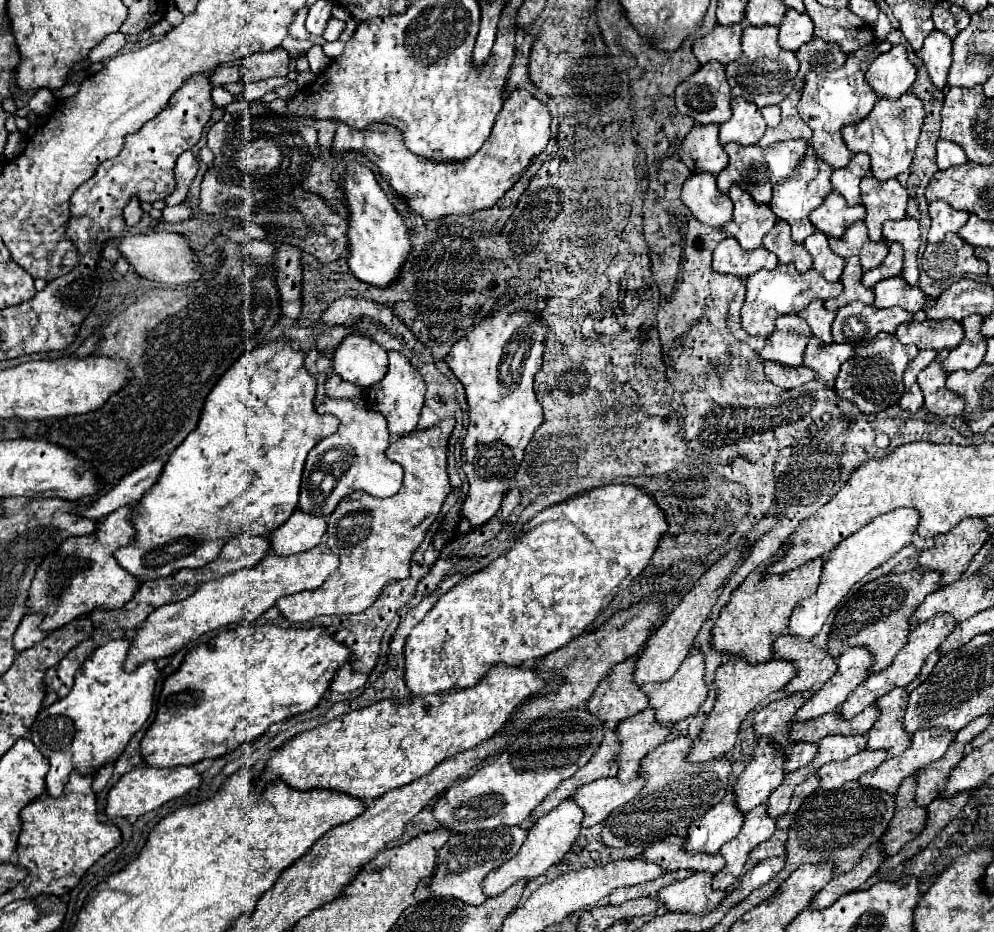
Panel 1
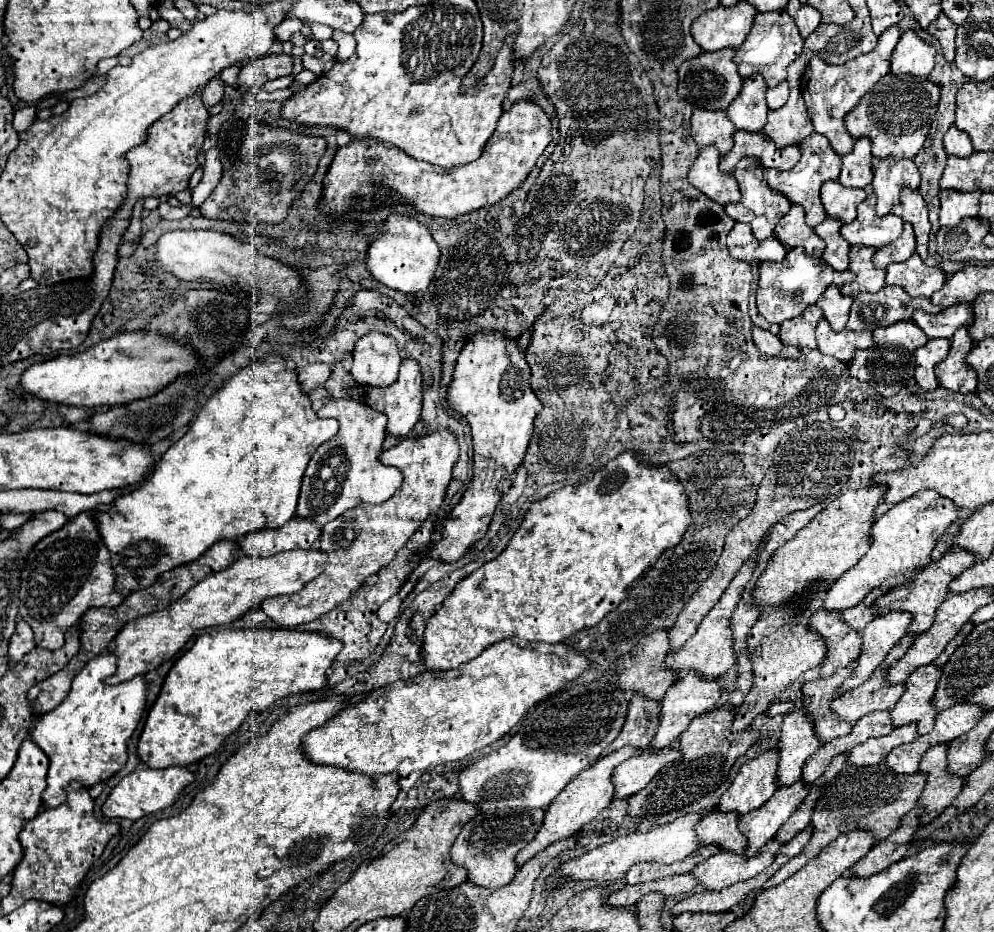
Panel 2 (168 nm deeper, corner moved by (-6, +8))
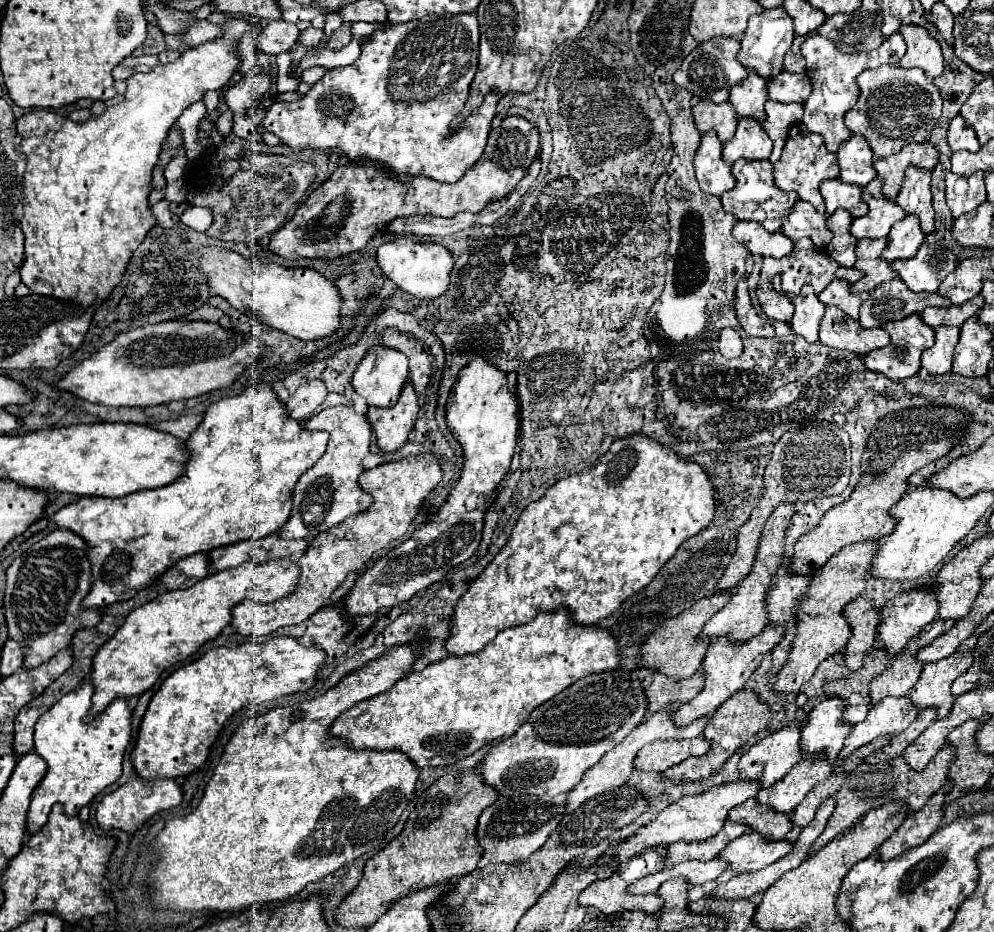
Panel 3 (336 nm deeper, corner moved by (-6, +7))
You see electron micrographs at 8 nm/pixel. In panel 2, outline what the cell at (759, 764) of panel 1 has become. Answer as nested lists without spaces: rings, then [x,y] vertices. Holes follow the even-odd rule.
[[[806,708],[794,710],[784,716],[782,724],[782,740],[778,742],[780,766],[778,766],[778,782],[780,786],[790,786],[800,780],[802,768],[806,760],[816,754],[826,742],[820,740],[814,732],[814,718],[806,712]]]

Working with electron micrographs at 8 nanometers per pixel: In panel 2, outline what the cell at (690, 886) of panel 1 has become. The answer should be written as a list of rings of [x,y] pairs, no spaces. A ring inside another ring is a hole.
[[[720,850],[712,858],[700,862],[692,874],[706,886],[708,890],[722,890],[742,880],[750,880],[762,870],[766,870],[774,862],[774,854],[760,852],[752,858],[744,854],[736,854],[730,850]]]

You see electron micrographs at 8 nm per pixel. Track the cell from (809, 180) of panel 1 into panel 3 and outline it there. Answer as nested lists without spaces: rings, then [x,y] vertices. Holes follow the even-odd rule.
[[[802,123],[792,125],[788,141],[786,141],[786,147],[782,151],[782,157],[780,157],[778,163],[774,163],[774,185],[778,189],[784,189],[784,191],[796,191],[802,201],[812,203],[814,209],[824,215],[826,209],[824,209],[824,199],[822,199],[822,195],[818,191],[818,185],[824,179],[834,179],[838,175],[840,175],[838,159],[836,159],[834,153],[830,153],[824,147],[822,137],[810,133]]]

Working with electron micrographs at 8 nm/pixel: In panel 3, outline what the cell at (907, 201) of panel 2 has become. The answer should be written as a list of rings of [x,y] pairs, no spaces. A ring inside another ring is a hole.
[[[910,167],[906,171],[904,183],[900,187],[898,197],[894,199],[908,215],[916,215],[920,219],[920,227],[926,235],[934,231],[934,209],[932,209],[932,193],[930,193],[930,171]]]

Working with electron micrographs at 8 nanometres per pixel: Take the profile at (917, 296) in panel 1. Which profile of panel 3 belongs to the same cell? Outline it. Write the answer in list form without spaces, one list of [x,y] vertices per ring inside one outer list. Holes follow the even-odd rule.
[[[924,243],[914,257],[894,261],[890,265],[894,267],[894,271],[898,271],[900,279],[910,291],[936,293],[938,285],[946,279],[946,275],[956,269],[958,259],[948,247],[944,249],[936,243]]]

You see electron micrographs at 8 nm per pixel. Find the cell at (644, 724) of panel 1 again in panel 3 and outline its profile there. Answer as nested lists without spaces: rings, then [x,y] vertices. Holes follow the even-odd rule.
[[[764,629],[760,635],[756,635],[754,639],[750,639],[748,643],[744,643],[742,647],[732,647],[728,643],[728,639],[724,637],[718,637],[714,639],[708,649],[706,649],[706,655],[704,655],[704,661],[702,661],[702,673],[706,675],[706,687],[686,705],[682,705],[674,715],[674,723],[676,727],[686,727],[690,725],[694,719],[698,717],[706,717],[710,713],[714,713],[718,709],[718,705],[722,705],[726,699],[730,699],[734,693],[738,693],[740,689],[744,689],[746,681],[750,679],[752,671],[758,667],[760,659],[782,639],[782,631],[780,629]]]

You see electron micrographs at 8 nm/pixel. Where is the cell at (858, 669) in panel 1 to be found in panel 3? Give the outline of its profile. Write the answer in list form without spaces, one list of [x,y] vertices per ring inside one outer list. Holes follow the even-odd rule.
[[[912,589],[896,595],[882,607],[882,623],[878,623],[876,647],[886,647],[890,655],[898,655],[904,645],[924,625],[938,615],[938,601],[928,589]]]

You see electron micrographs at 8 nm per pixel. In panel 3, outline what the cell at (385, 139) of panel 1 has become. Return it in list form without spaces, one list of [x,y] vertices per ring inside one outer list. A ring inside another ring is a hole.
[[[506,117],[500,127],[492,129],[484,155],[456,183],[438,183],[424,175],[394,175],[390,167],[382,167],[382,163],[370,159],[350,161],[348,165],[338,167],[328,181],[308,195],[292,221],[270,237],[268,247],[284,259],[336,259],[360,251],[376,231],[382,231],[396,217],[454,217],[460,211],[480,213],[488,203],[506,197],[516,187],[538,151],[538,129],[524,117]]]

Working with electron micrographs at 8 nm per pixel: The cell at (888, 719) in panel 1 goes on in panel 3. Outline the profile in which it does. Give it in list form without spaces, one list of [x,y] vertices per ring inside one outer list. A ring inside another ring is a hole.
[[[956,651],[954,655],[936,663],[926,663],[918,683],[908,693],[910,701],[916,705],[916,709],[934,707],[936,719],[944,719],[954,703],[954,697],[950,695],[950,685],[970,667],[970,663],[972,655],[962,651]]]

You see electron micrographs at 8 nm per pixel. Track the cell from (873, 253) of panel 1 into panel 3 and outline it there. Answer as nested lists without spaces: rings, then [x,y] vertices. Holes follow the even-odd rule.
[[[876,177],[862,191],[862,201],[866,201],[866,205],[868,205],[868,215],[852,221],[850,233],[856,239],[888,237],[892,225],[906,217],[906,213],[894,201],[884,199],[884,195],[880,193],[880,187],[882,187],[882,181]]]

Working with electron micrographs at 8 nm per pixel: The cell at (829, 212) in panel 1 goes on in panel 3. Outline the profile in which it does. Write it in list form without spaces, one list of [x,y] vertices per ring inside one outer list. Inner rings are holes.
[[[826,179],[820,183],[820,193],[828,215],[832,215],[836,209],[846,209],[852,217],[862,217],[868,213],[866,203],[860,199],[862,187],[858,185],[846,185],[840,179]]]

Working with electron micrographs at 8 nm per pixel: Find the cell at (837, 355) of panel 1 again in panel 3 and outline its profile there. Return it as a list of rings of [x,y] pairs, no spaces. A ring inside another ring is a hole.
[[[828,305],[820,323],[820,343],[832,349],[846,349],[858,355],[866,355],[874,349],[886,347],[890,337],[884,329],[864,329],[854,319],[846,319],[840,309]]]

